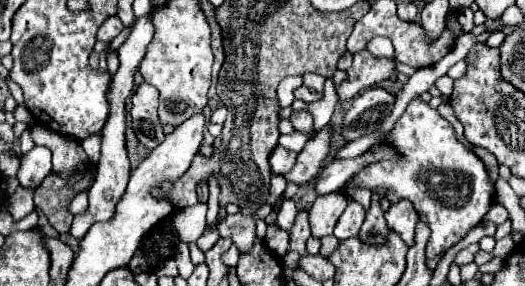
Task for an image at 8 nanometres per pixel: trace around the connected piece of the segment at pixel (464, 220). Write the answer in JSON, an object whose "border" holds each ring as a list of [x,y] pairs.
{"border":[[[420,97],[412,99],[394,123],[394,127],[380,135],[372,145],[388,145],[396,151],[398,159],[374,161],[362,167],[340,191],[348,195],[348,187],[366,187],[380,197],[388,197],[390,203],[400,199],[412,201],[420,221],[430,227],[430,239],[426,245],[426,257],[434,259],[452,245],[456,245],[472,227],[476,227],[484,213],[492,207],[494,185],[488,181],[488,171],[480,157],[464,147],[452,129],[452,125]]]}

